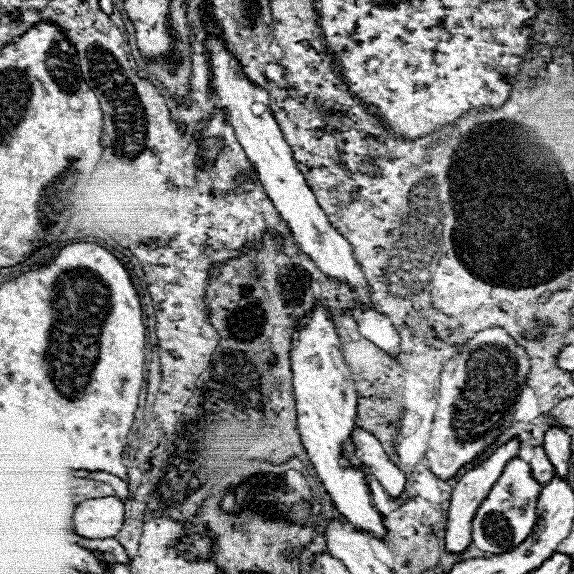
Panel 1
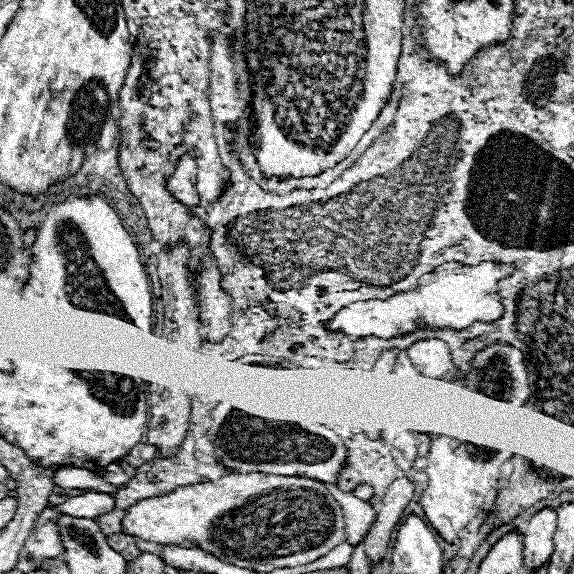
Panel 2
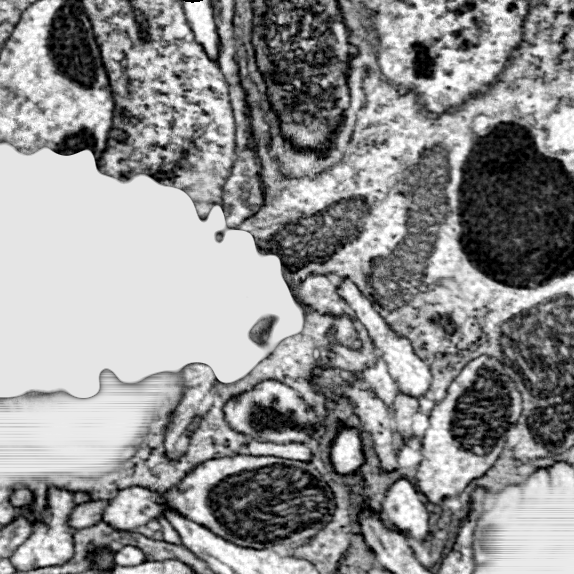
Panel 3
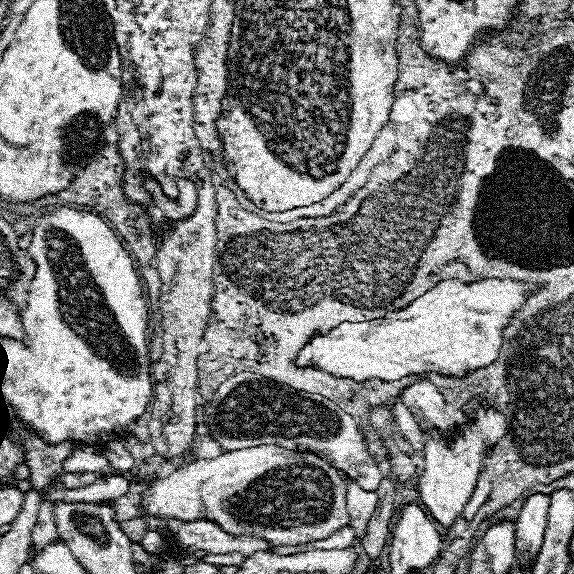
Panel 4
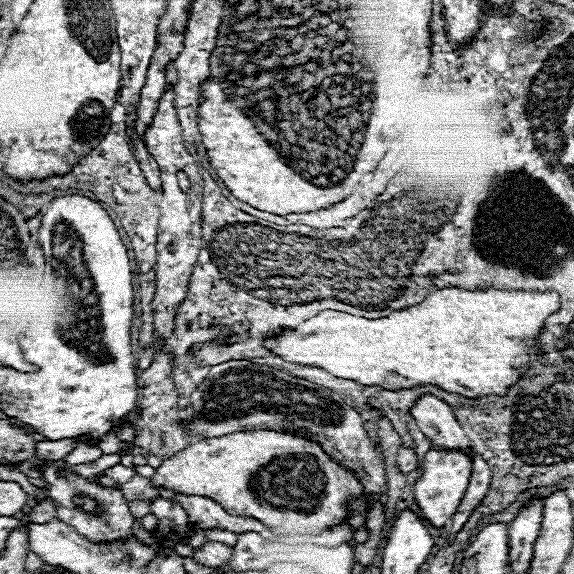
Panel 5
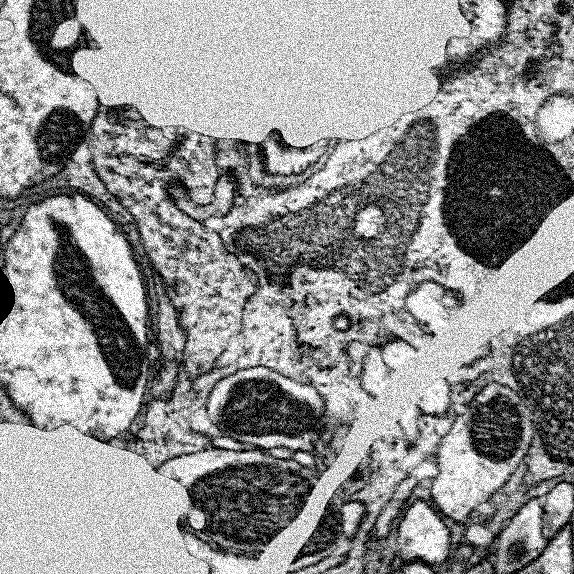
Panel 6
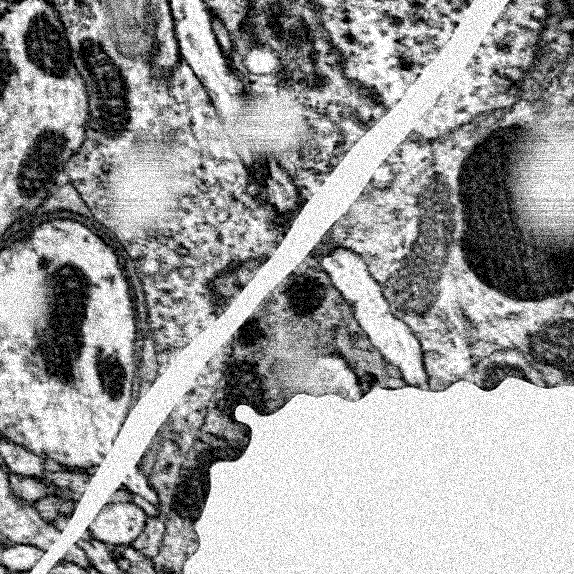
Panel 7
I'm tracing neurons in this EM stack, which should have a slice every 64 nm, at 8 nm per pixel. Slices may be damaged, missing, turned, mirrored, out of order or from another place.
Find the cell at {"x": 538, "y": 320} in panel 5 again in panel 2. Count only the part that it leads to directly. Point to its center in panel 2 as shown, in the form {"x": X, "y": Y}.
{"x": 458, "y": 294}

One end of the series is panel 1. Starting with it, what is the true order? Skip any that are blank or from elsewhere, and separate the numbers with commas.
1, 7, 3, 6, 2, 4, 5

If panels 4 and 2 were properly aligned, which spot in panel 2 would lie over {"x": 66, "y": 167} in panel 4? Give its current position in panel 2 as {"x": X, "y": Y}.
{"x": 76, "y": 138}

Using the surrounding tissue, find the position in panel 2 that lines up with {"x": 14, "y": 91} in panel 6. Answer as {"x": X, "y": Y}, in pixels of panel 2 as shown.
{"x": 48, "y": 60}

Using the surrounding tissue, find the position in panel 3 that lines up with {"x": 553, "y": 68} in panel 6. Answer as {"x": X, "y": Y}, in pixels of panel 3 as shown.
{"x": 564, "y": 76}

